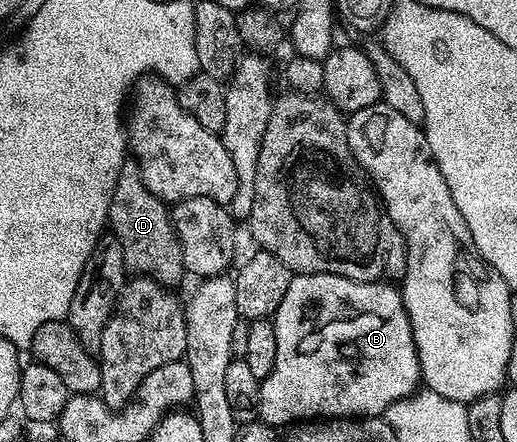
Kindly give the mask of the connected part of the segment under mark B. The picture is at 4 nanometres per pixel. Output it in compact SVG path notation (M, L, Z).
M300 274L291 277L288 292L284 292L284 300L280 300L280 308L272 321L276 328L276 364L272 364L272 372L261 379L258 387L258 418L267 426L289 426L303 420L325 420L327 418L377 418L385 415L387 408L396 400L407 398L419 389L422 373L418 363L418 349L412 336L412 328L408 320L408 312L404 308L402 291L397 285L389 286L389 281L357 282L335 274Z

